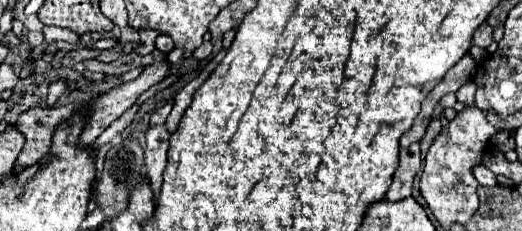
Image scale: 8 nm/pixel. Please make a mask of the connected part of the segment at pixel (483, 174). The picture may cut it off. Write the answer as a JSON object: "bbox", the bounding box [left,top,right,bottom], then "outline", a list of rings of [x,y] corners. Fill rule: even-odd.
{"bbox":[473,165,497,185],"outline":[[[477,165],[475,169],[473,169],[473,173],[475,173],[475,179],[479,181],[479,185],[495,185],[497,183],[497,177],[495,177],[495,173],[491,173],[485,165]]]}

